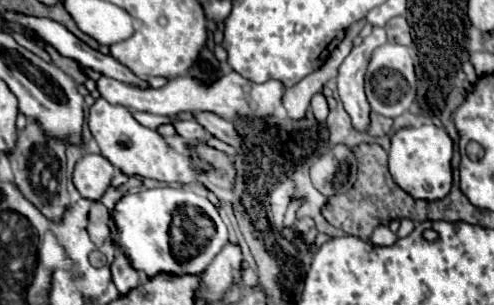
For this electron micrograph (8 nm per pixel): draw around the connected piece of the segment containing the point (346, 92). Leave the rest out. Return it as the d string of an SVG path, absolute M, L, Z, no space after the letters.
M375 27L369 37L363 39L361 45L353 47L353 51L345 57L345 61L339 67L337 75L337 89L339 89L339 99L351 117L351 125L359 133L367 133L371 125L371 107L367 103L363 85L365 85L365 69L371 59L373 49L383 45L387 41L385 29Z

